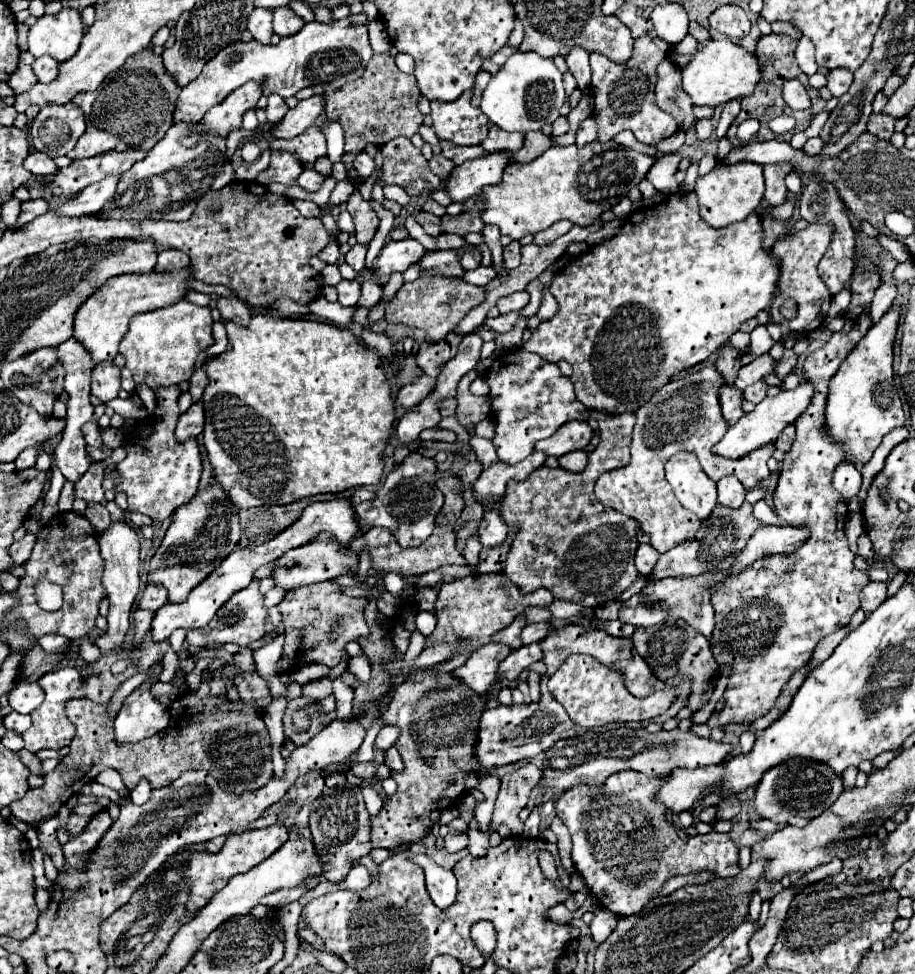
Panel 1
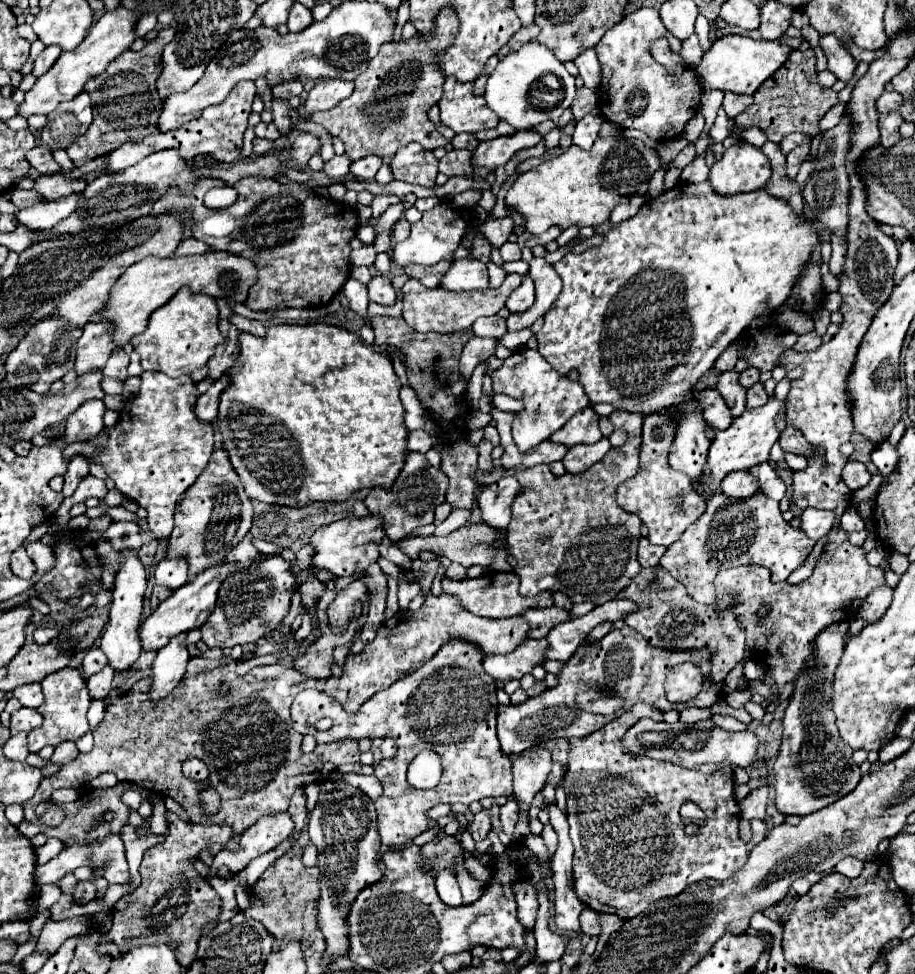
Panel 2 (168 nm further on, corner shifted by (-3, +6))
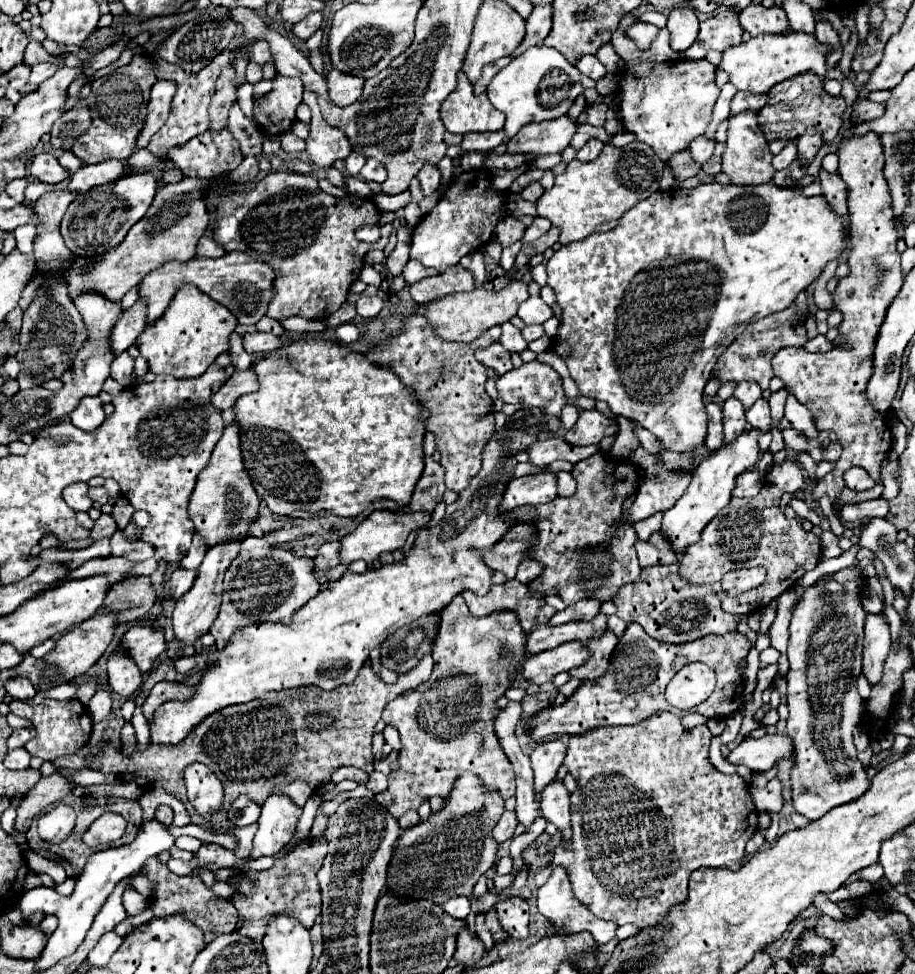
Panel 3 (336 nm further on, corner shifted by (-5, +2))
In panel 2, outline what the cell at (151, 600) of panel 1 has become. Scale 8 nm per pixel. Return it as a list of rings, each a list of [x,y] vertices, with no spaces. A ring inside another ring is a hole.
[[[183,556],[161,560],[155,568],[155,584],[165,584],[169,588],[187,584],[187,560]]]

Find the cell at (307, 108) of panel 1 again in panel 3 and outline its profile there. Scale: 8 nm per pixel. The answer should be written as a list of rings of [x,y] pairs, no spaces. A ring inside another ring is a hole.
[[[331,70],[327,74],[327,88],[329,88],[329,98],[333,104],[337,104],[339,108],[345,108],[349,104],[353,104],[363,90],[363,78],[351,76],[351,74],[343,74],[339,70]]]

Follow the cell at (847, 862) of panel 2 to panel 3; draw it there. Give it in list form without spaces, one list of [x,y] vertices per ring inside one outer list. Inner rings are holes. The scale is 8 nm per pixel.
[[[873,864],[869,868],[861,868],[861,872],[857,872],[857,878],[875,884],[879,878],[883,878],[883,868],[881,868],[881,864]]]

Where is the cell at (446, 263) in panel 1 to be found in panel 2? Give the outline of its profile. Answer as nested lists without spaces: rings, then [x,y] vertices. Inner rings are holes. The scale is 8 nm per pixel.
[[[447,262],[435,264],[435,266],[419,266],[419,264],[407,264],[407,266],[403,266],[403,270],[405,270],[405,274],[407,274],[409,278],[419,280],[419,282],[425,284],[427,288],[439,286],[441,276],[443,276],[449,268],[451,268],[451,264],[447,264]]]

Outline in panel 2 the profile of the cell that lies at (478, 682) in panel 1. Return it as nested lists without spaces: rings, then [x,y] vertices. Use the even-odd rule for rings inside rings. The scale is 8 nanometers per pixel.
[[[545,638],[541,640],[529,640],[527,644],[521,644],[515,652],[505,656],[485,656],[483,666],[489,676],[493,676],[497,682],[523,678],[525,674],[531,674],[535,666],[543,666],[547,662],[545,650],[549,648],[549,642]]]

